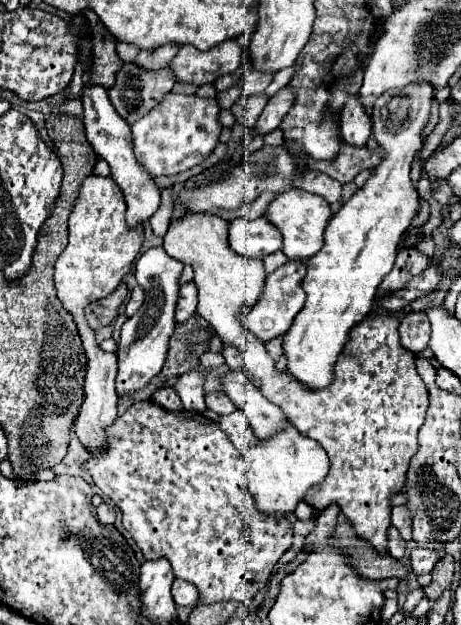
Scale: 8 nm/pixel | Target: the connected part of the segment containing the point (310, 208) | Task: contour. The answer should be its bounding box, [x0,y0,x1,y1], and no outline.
[266,188,332,260]

